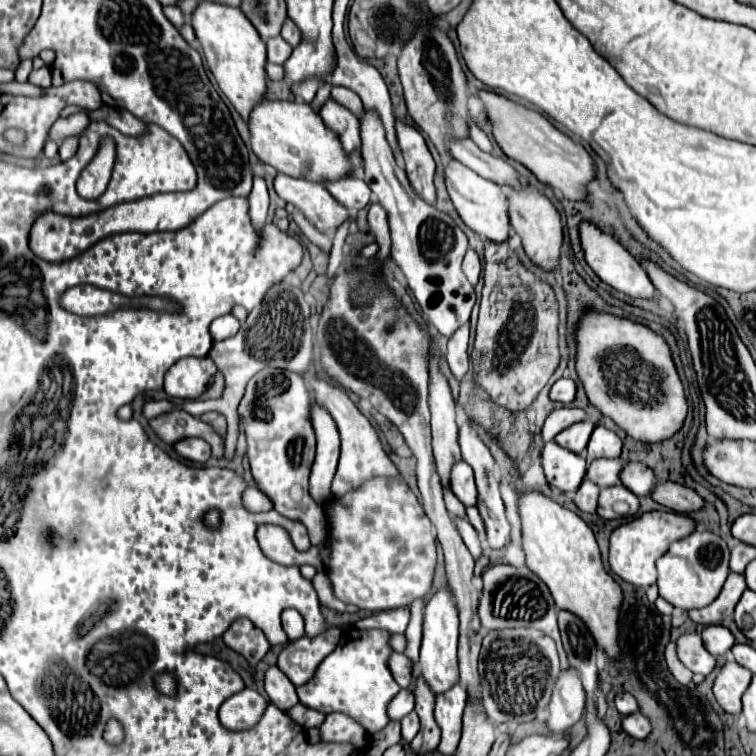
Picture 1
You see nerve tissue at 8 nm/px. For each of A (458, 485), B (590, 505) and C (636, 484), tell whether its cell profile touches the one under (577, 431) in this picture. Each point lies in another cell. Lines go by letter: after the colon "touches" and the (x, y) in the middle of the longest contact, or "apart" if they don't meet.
A: apart
B: apart
C: apart

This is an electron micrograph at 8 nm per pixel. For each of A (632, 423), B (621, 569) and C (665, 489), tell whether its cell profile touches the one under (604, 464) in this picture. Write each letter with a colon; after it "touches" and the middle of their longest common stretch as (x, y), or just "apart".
A: apart
B: apart
C: apart

